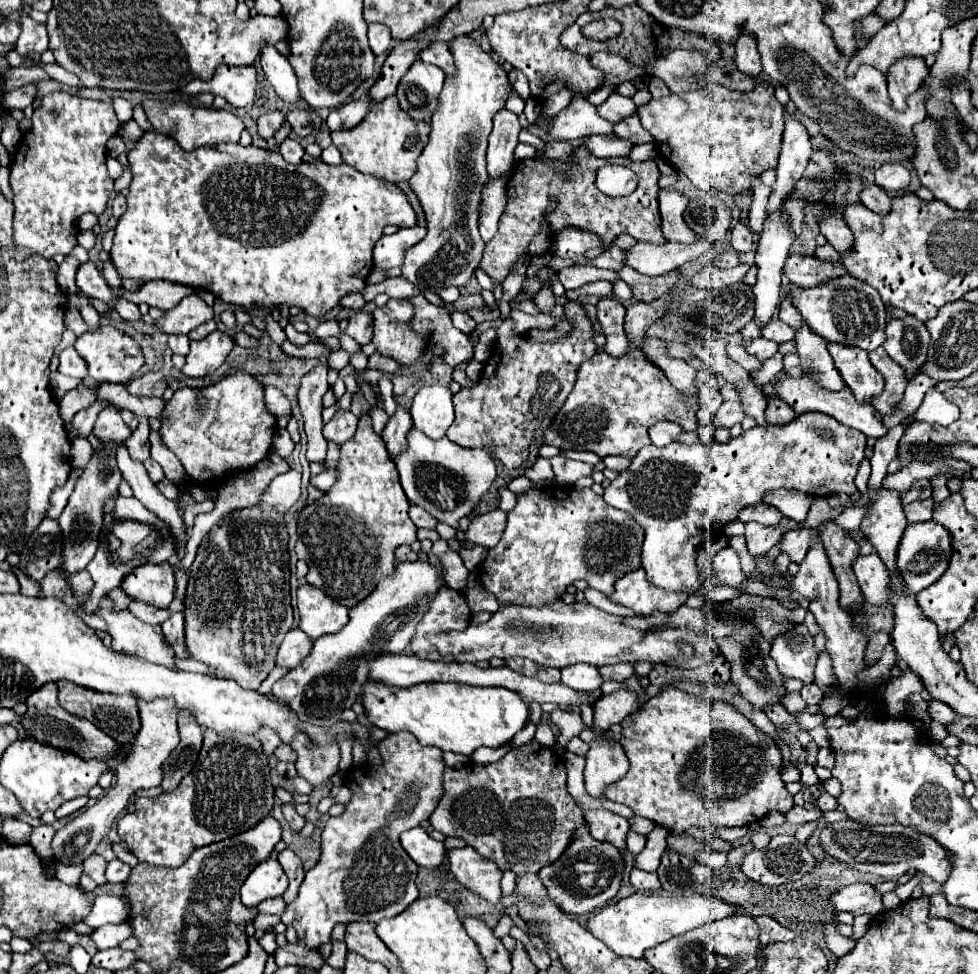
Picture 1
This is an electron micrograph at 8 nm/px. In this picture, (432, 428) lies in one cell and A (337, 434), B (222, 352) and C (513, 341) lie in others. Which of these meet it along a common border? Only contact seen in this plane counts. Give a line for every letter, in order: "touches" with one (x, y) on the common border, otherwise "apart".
A: apart
B: apart
C: touches (454, 415)

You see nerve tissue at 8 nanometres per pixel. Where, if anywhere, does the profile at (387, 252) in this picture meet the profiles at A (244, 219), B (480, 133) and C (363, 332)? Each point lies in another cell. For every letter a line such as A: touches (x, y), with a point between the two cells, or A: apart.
A: touches (373, 249)
B: touches (414, 244)
C: apart

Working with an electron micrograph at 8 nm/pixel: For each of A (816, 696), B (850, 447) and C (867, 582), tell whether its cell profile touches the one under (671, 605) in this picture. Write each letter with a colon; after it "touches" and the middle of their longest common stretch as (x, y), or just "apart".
A: apart
B: touches (661, 587)
C: apart

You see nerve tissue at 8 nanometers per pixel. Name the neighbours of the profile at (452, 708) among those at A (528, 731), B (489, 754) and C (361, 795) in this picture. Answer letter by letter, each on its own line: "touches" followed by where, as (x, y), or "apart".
A: touches (520, 729)
B: touches (489, 747)
C: touches (417, 739)

